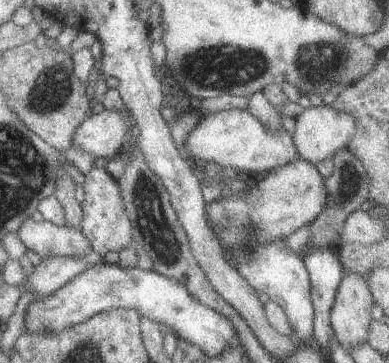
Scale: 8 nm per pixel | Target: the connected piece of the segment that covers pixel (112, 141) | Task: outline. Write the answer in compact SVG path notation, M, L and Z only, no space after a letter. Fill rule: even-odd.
M127 108L121 111L104 109L103 112L98 114L89 114L75 129L72 136L72 146L77 146L79 150L87 152L87 154L91 154L95 158L110 159L123 150L126 134L132 131L135 131L135 124Z

